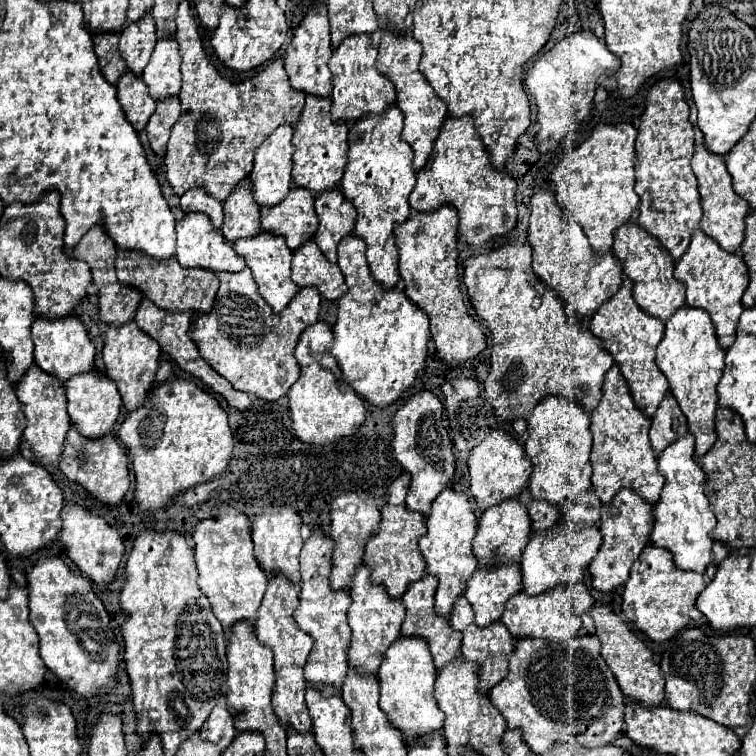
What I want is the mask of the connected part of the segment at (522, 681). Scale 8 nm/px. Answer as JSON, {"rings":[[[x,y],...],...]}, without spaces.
{"rings":[[[589,633],[565,643],[547,643],[543,639],[517,641],[515,651],[509,655],[509,673],[489,691],[489,699],[505,717],[507,727],[521,729],[523,741],[537,755],[549,751],[551,743],[557,741],[581,743],[587,747],[607,745],[609,741],[615,741],[615,737],[623,731],[625,697],[599,649],[599,639]]]}

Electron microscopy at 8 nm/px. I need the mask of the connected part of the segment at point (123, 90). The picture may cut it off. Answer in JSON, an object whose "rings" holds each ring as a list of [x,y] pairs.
{"rings":[[[125,71],[117,83],[117,99],[131,125],[141,131],[155,111],[155,99],[149,95],[147,85],[141,81],[141,77]]]}

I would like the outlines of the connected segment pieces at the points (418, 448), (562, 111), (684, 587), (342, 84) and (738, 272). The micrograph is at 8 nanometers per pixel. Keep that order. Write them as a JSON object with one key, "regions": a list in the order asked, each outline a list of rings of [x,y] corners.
{"regions":[[[[427,389],[413,393],[393,417],[393,451],[397,461],[407,473],[411,473],[411,485],[407,493],[407,507],[423,515],[429,513],[431,501],[449,485],[455,473],[453,443],[443,423],[443,405],[439,397]]],[[[589,29],[575,31],[569,37],[561,39],[553,49],[541,55],[537,61],[531,63],[529,71],[525,73],[525,87],[527,93],[535,99],[537,105],[537,147],[541,153],[551,151],[557,143],[567,137],[567,133],[578,129],[579,123],[589,115],[597,79],[609,71],[615,73],[619,69],[619,57],[607,51],[605,43]]],[[[651,543],[641,551],[639,559],[631,567],[631,575],[623,591],[621,609],[627,619],[633,621],[637,629],[641,629],[649,639],[663,643],[689,625],[689,609],[695,605],[695,599],[703,589],[703,575],[699,575],[697,571],[679,571],[679,567],[675,567],[671,559],[671,553]]],[[[349,35],[333,49],[329,59],[329,69],[333,73],[333,93],[331,93],[331,115],[333,119],[359,119],[367,113],[381,113],[389,103],[397,99],[395,85],[387,75],[381,75],[375,67],[377,47],[371,43],[371,35]]],[[[697,229],[691,237],[691,245],[683,253],[683,257],[677,261],[673,275],[675,279],[683,281],[687,287],[687,305],[709,311],[719,337],[719,345],[727,349],[735,339],[735,327],[743,311],[741,297],[749,285],[745,261],[737,253],[725,251],[715,239],[711,239],[701,229]]]]}

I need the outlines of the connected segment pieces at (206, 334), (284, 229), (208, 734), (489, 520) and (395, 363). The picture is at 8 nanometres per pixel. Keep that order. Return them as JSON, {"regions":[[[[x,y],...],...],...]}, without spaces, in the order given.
{"regions":[[[[249,267],[237,273],[219,271],[217,277],[221,287],[215,297],[215,307],[209,313],[193,317],[189,337],[197,343],[201,357],[235,389],[253,393],[265,401],[277,401],[299,379],[293,349],[301,331],[317,321],[321,295],[315,287],[301,287],[283,313],[273,313],[259,295]]],[[[293,185],[283,203],[275,207],[261,207],[261,227],[287,239],[289,249],[297,249],[317,231],[317,213],[313,207],[313,193],[305,187]]],[[[223,695],[219,697],[219,701],[213,707],[211,715],[207,717],[201,733],[203,733],[203,739],[217,743],[221,747],[221,751],[233,741],[233,737],[235,737],[237,731],[233,727],[233,717],[227,711],[227,699]]],[[[507,499],[495,507],[483,511],[477,527],[477,535],[473,539],[473,553],[479,563],[497,565],[505,561],[519,561],[521,551],[529,541],[531,519],[527,519],[527,507],[521,505],[519,499]]],[[[349,233],[341,239],[339,267],[343,271],[347,293],[337,299],[337,321],[333,327],[331,351],[343,371],[343,381],[349,383],[365,401],[387,407],[407,391],[415,377],[421,375],[429,343],[429,319],[415,303],[411,303],[403,287],[385,289],[369,271],[365,243],[359,235]]]]}

